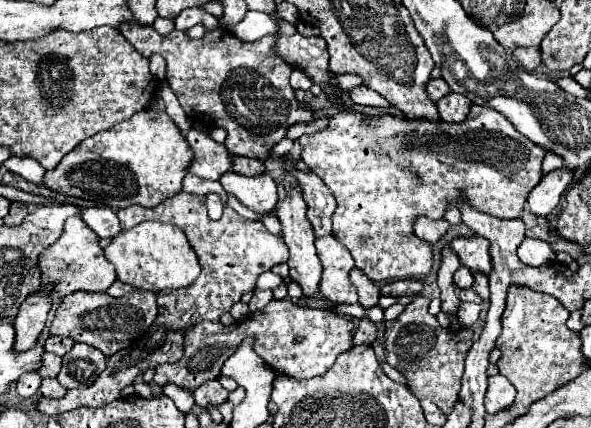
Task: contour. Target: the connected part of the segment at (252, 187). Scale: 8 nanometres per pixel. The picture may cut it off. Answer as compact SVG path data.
M235 171L221 175L219 183L227 193L233 193L243 205L255 213L271 213L277 205L277 183L267 175L245 177Z

